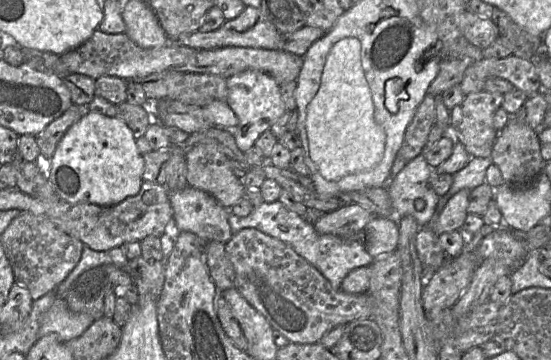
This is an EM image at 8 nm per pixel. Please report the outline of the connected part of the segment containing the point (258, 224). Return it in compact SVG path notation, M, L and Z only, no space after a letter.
M279 200L271 203L263 201L246 217L228 212L228 219L232 234L245 228L255 228L283 241L320 271L335 290L341 289L342 282L349 272L359 267L368 267L374 260L362 239L345 239L330 234L319 234L314 228L315 221L309 216L309 211L306 217L301 217L287 209Z

